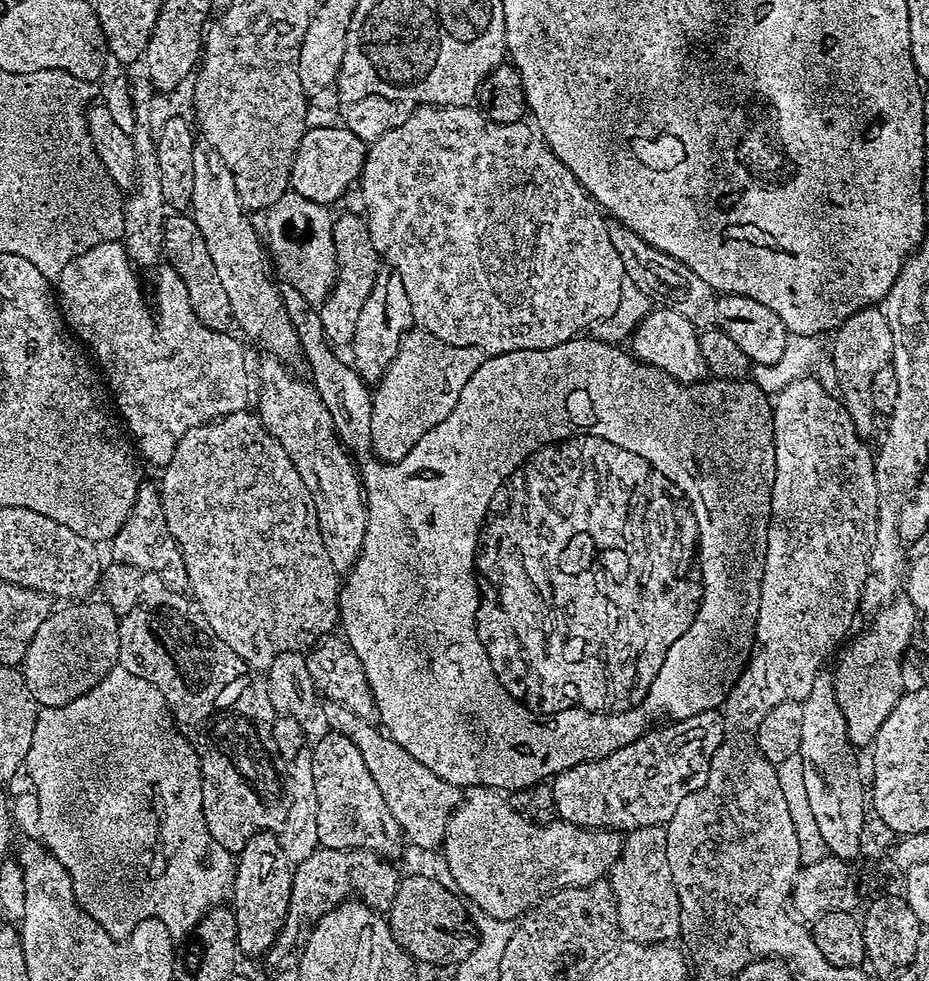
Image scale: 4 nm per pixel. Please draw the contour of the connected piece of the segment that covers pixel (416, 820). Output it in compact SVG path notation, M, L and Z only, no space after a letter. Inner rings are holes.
M325 703L323 707L327 727L342 734L342 738L350 738L358 754L362 754L362 762L366 762L366 770L370 770L382 798L386 798L386 806L398 822L401 833L420 848L436 848L439 844L441 847L447 841L454 817L461 807L462 789L446 782L446 778L438 778L434 770L426 770L422 762L406 754L402 746L395 744L372 720L358 718L358 714L350 714L350 710L342 710L337 704Z

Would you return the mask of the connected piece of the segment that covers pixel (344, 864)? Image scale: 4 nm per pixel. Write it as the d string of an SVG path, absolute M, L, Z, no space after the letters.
M321 848L306 858L306 862L295 865L292 874L291 915L300 924L307 920L316 922L353 898L359 898L381 914L387 913L398 894L402 879L402 872L392 863L391 859L366 848Z

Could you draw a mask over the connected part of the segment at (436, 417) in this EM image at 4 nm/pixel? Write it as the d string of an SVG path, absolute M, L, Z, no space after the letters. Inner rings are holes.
M402 350L379 377L380 385L370 398L373 431L372 452L380 462L406 458L410 450L431 428L436 428L454 410L462 386L472 377L473 369L464 364L439 364L420 352Z

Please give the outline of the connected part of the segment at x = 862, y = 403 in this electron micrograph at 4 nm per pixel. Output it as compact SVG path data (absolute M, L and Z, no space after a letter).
M873 306L858 310L835 329L832 338L830 351L834 368L840 379L844 408L858 426L872 424L876 420L876 404L872 401L871 392L872 383L883 368L885 371L891 365L894 350L894 334L890 330L890 322L883 307Z

